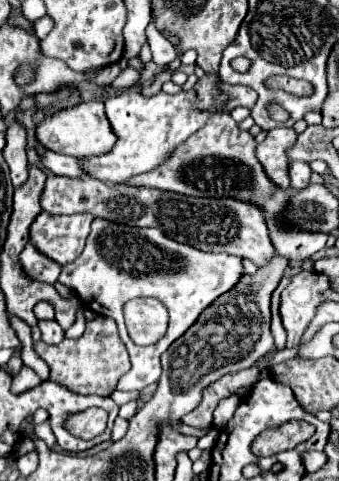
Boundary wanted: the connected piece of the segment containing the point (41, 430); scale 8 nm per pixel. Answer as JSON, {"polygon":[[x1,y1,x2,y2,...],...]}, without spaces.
{"polygon":[[44,420,42,424,38,424,38,426,36,426,36,436,38,436,38,438,42,438,48,446,56,444,56,440,54,440,54,432,52,432,52,428,50,428,50,422,48,422,48,420]]}

